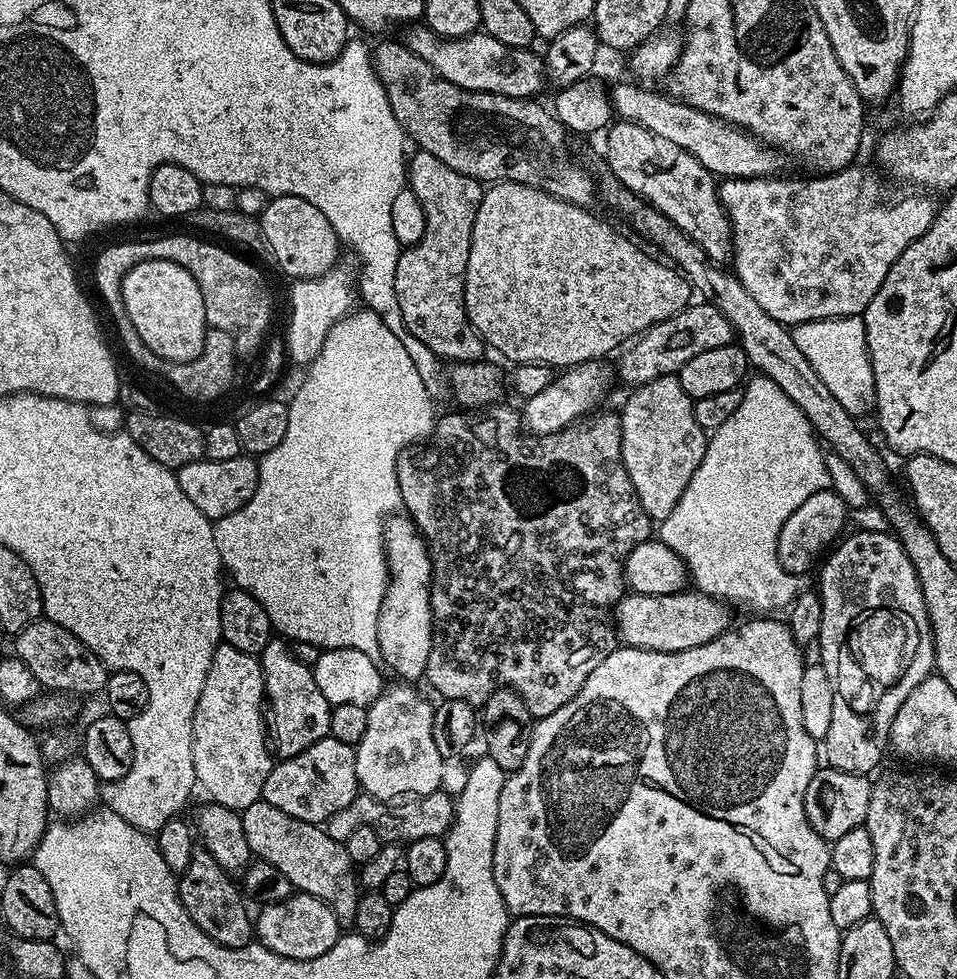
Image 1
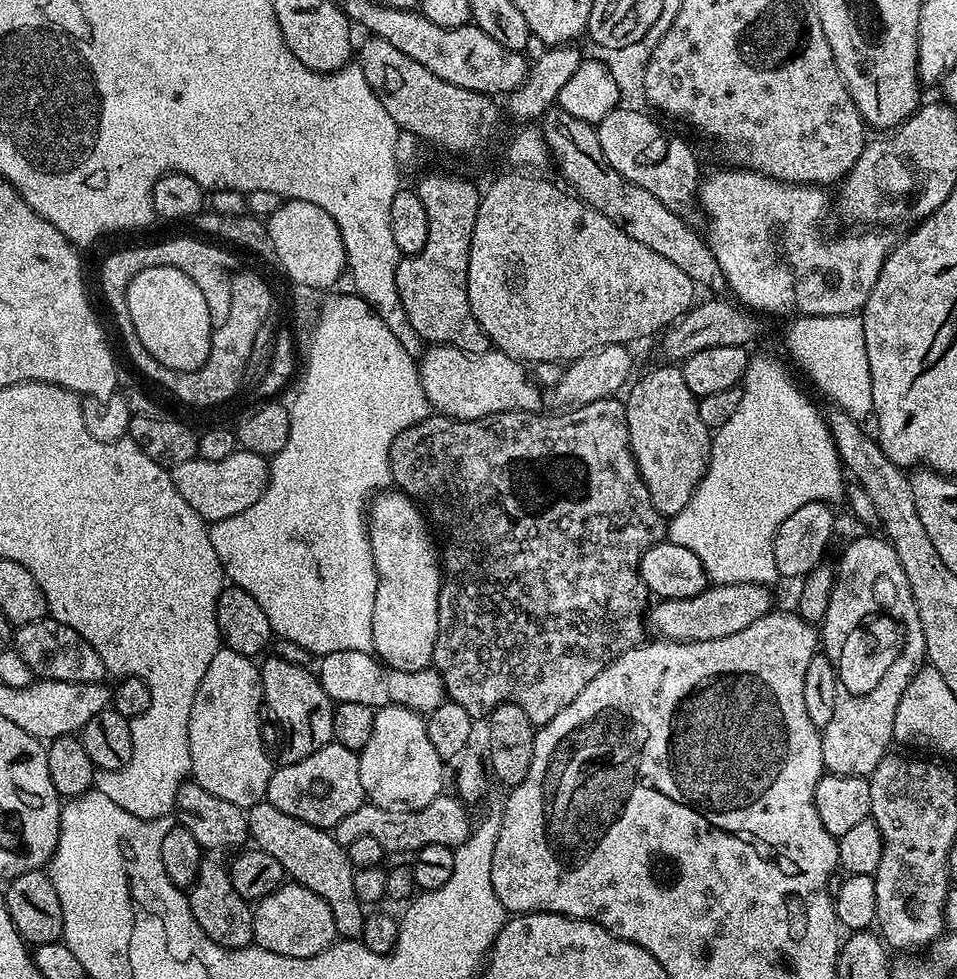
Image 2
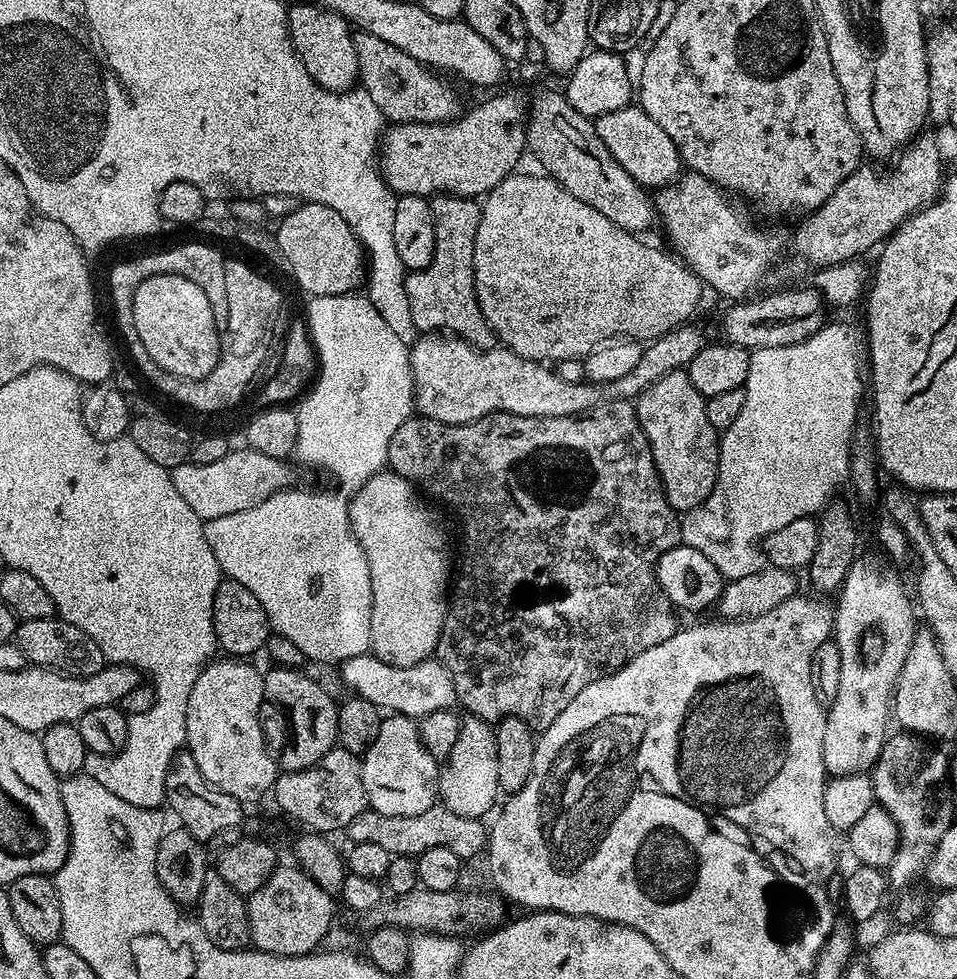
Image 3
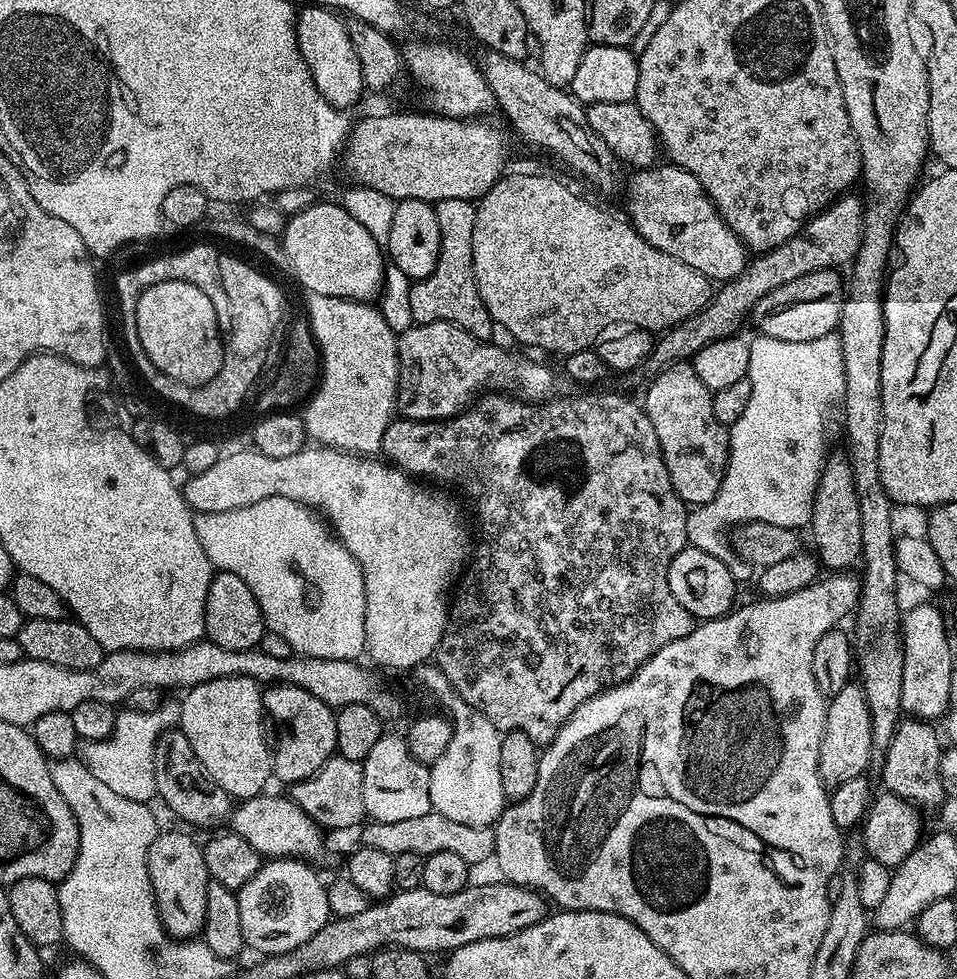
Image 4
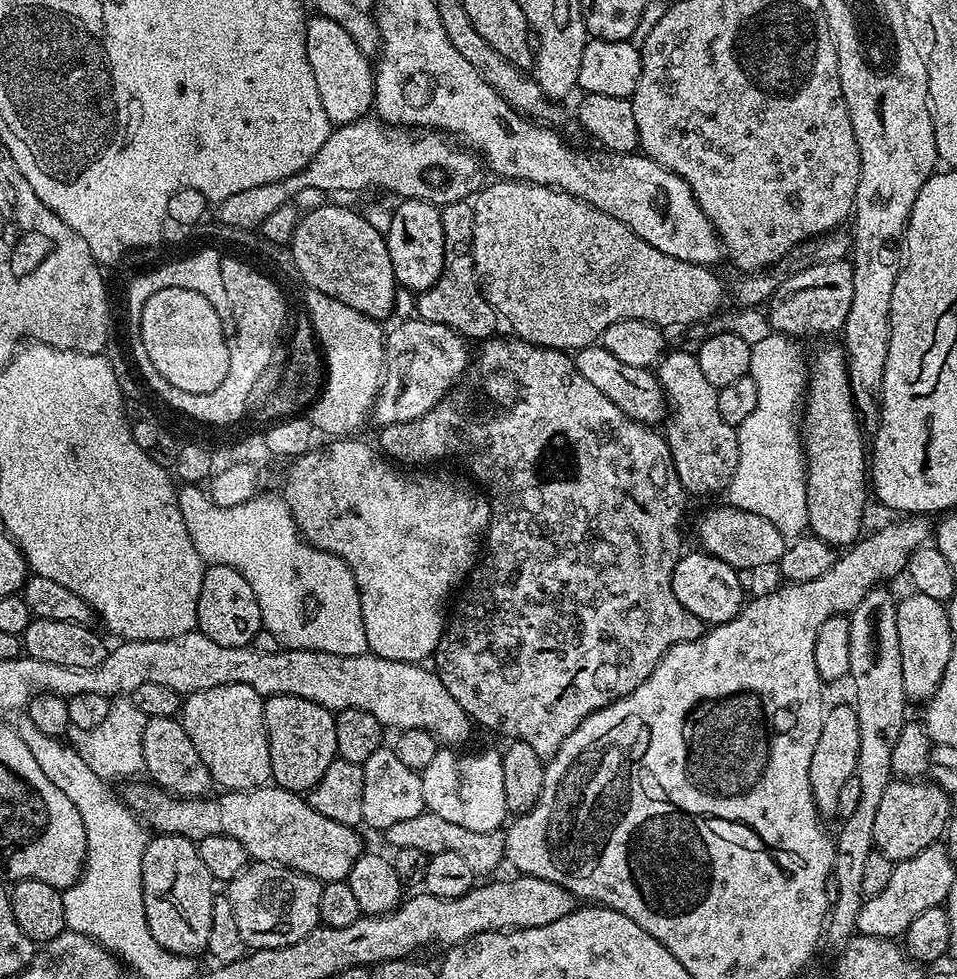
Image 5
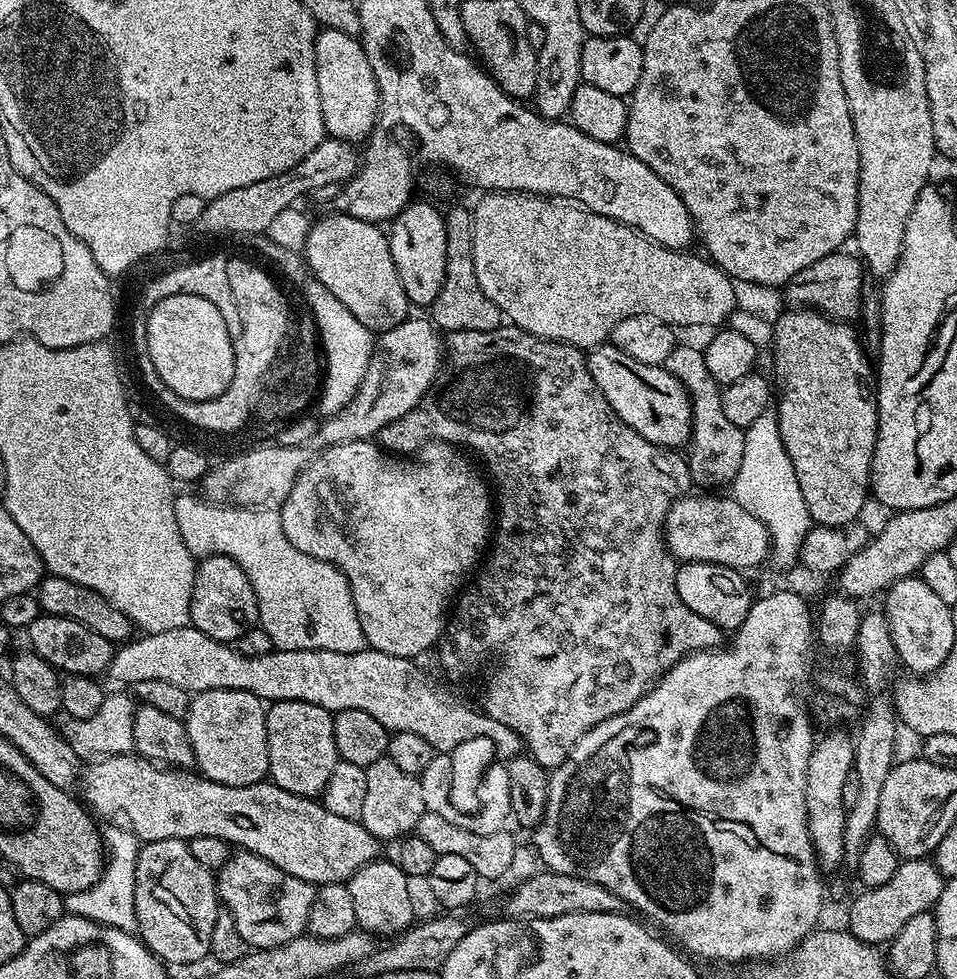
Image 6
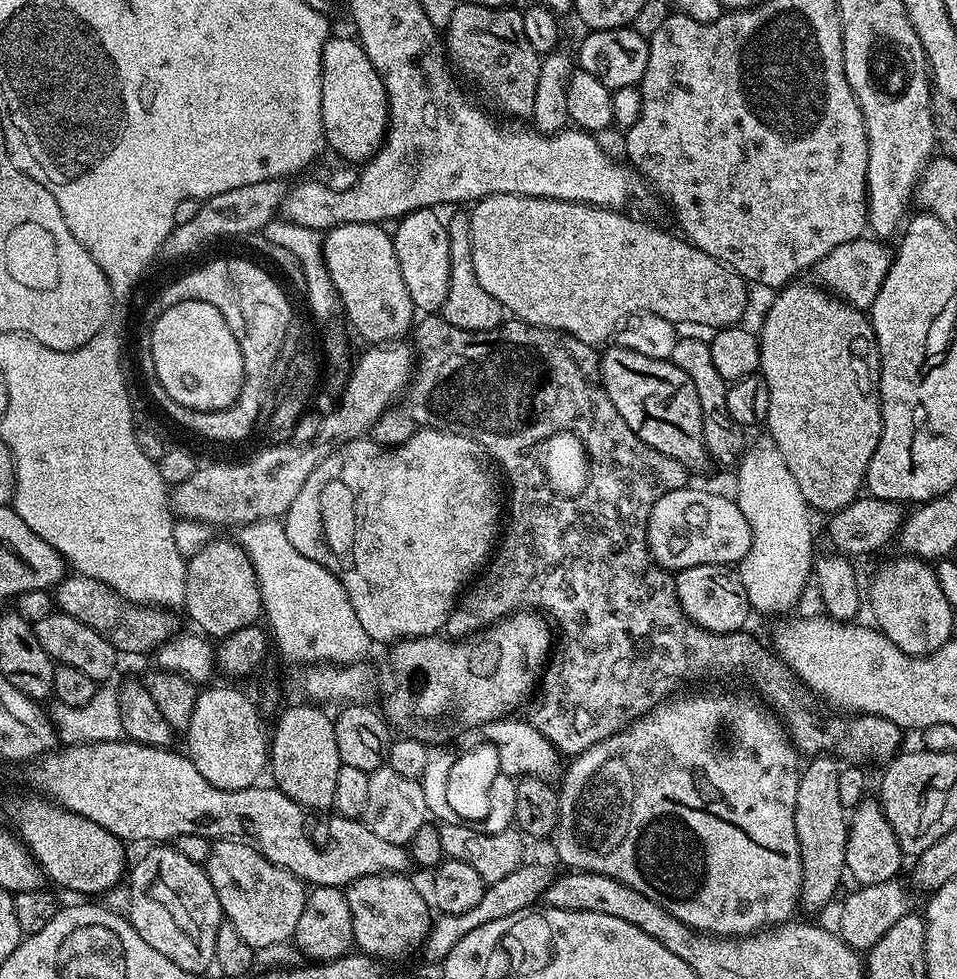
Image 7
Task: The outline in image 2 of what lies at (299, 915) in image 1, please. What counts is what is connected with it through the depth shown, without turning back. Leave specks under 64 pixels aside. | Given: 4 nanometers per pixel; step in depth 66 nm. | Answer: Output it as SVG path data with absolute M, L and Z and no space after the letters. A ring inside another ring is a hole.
M285 882L278 890L255 901L252 913L252 939L255 947L290 958L310 958L326 950L337 939L330 906L313 890L295 882Z

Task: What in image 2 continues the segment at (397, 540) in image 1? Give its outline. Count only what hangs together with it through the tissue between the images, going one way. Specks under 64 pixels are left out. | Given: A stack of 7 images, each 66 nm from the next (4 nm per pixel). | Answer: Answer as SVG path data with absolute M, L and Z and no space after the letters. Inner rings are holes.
M399 490L377 492L367 509L366 523L376 567L371 651L380 663L389 664L394 670L427 668L432 664L434 642L438 634L438 598L442 579L442 560L438 555L438 544L434 539L433 529L425 513L418 507L417 501Z

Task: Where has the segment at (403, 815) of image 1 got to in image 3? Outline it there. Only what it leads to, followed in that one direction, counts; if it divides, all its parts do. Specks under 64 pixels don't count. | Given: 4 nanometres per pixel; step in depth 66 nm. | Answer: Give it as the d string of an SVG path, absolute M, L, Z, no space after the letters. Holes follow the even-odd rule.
M443 803L433 804L430 810L422 810L422 814L413 816L387 816L366 810L350 822L346 829L346 836L352 844L371 842L383 846L388 853L394 856L421 856L433 846L446 846L446 850L454 850L461 861L468 862L471 856L476 856L485 851L488 846L489 829L483 819L475 820L466 818L462 814L454 814L454 810L444 807Z

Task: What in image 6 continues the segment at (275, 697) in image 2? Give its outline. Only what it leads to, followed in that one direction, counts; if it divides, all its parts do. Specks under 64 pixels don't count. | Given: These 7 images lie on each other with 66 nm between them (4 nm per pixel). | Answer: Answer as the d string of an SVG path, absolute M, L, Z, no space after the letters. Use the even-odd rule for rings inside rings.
M278 700L267 705L264 717L266 718L266 754L268 755L268 776L271 783L277 784L282 790L290 790L290 794L299 796L319 797L323 793L326 782L330 782L330 774L334 774L336 761L340 759L338 750L334 746L334 722L333 713L325 710L322 706L314 706L314 702L298 702L297 700Z

